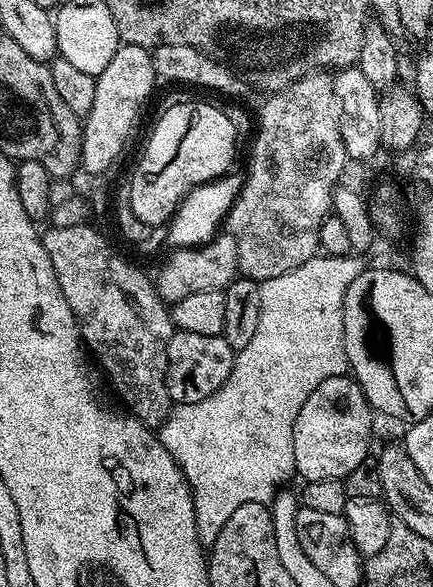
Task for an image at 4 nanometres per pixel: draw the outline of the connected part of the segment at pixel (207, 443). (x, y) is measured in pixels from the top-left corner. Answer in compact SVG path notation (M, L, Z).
M322 253L314 255L309 261L297 265L297 269L289 269L289 273L281 273L279 277L264 279L259 283L261 293L261 314L257 320L257 329L253 332L253 337L249 340L249 345L241 349L235 356L235 363L231 366L229 377L217 393L205 397L205 401L196 403L180 403L172 410L171 414L158 428L157 434L160 441L169 449L169 453L178 461L179 467L183 470L183 475L187 478L187 483L191 486L191 493L195 497L195 516L197 517L198 539L209 549L217 539L217 534L221 533L221 528L225 522L229 521L233 512L241 505L250 503L270 504L272 499L278 494L283 483L290 475L296 474L295 458L293 457L293 425L297 421L297 413L301 413L301 405L305 405L309 393L321 385L321 381L329 381L329 377L347 375L347 354L345 353L345 341L343 340L343 306L345 305L345 293L353 280L365 270L365 263L358 254L348 253L345 255L324 255Z

